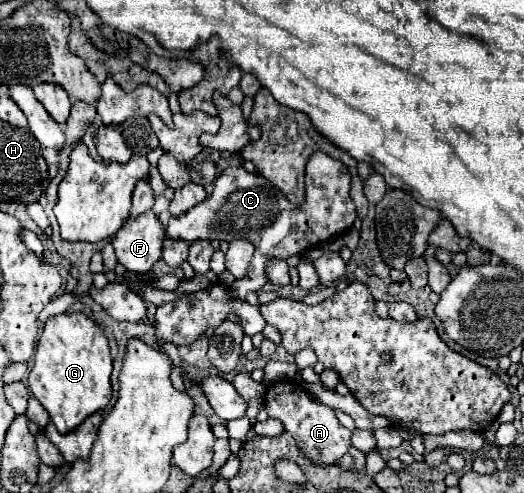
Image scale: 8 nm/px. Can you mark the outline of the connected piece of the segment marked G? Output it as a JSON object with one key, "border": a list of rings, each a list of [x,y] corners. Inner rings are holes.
{"border":[[[61,313],[45,321],[43,333],[35,349],[33,369],[29,373],[27,385],[33,397],[37,397],[37,401],[49,413],[57,431],[65,435],[73,431],[77,425],[81,425],[89,415],[107,407],[107,403],[111,401],[111,369],[113,369],[113,359],[111,359],[109,343],[107,343],[107,337],[103,335],[103,329],[95,321],[85,317],[83,313]]]}

